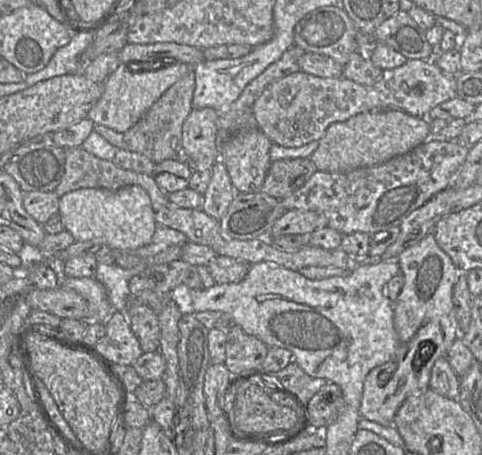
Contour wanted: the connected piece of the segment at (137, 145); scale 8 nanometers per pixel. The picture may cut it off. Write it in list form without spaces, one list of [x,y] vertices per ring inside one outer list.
[[[194,66],[151,106],[146,114],[128,131],[117,132],[104,125],[95,124],[94,131],[118,149],[145,155],[152,162],[161,163],[172,158],[185,160],[182,155],[182,129],[190,114],[195,90]]]

